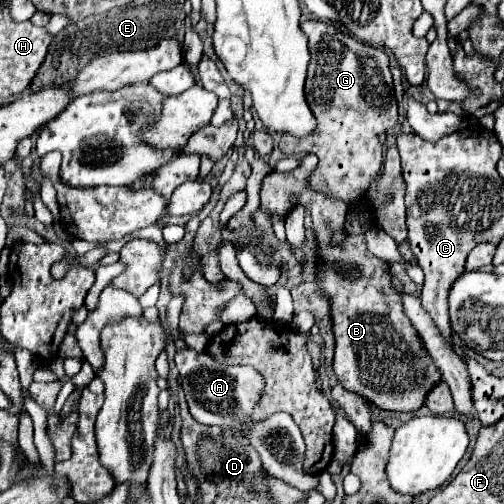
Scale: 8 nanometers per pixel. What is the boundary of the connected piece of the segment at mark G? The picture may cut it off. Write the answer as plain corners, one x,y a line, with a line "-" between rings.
305,21
301,29
309,37
309,49
311,49
305,93
307,93
307,103
317,119
317,133
313,137
294,138
291,135
281,137
279,149
288,156
309,153
317,155
319,163
309,177
309,187
323,193
325,197
335,197
349,203
353,199
359,199
381,171
383,155
381,155
379,133
385,133
397,125
397,101
393,95
389,57
383,49
371,47
367,43
349,37
335,23

